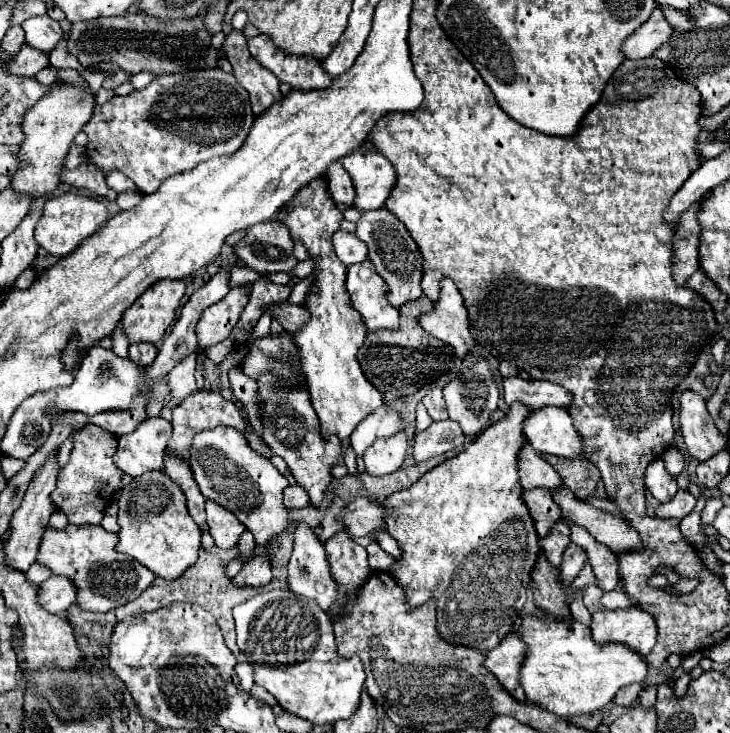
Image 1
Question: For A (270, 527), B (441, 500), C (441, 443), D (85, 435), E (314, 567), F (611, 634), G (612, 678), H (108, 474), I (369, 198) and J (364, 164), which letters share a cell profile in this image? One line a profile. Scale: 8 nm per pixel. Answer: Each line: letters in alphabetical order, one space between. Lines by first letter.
A
B
C
D H
E
F
G
I J

